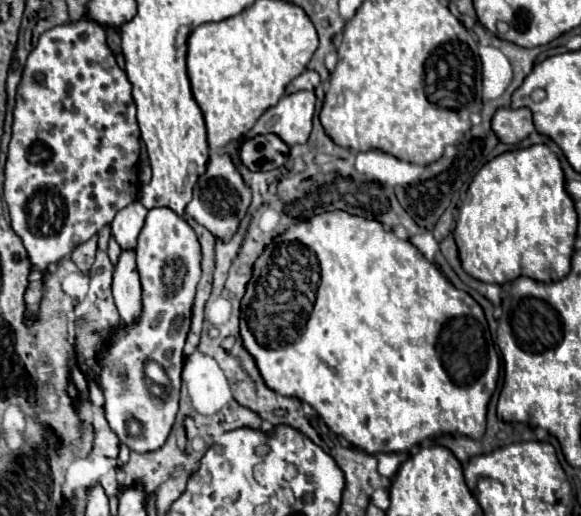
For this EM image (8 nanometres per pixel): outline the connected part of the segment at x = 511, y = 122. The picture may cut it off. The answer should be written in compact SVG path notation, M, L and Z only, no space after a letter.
M500 107L492 117L492 129L504 143L518 143L534 131L532 113L526 107Z

